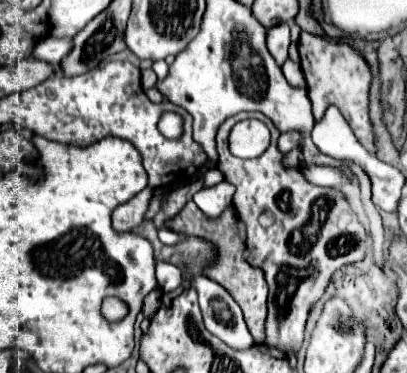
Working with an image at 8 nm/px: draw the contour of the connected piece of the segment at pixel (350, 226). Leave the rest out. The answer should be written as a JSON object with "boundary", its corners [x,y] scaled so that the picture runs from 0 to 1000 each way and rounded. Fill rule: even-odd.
{"boundary":[[[590,300],[560,316],[536,343],[531,365],[536,456],[550,466],[550,483],[580,504],[570,552],[609,622],[604,697],[614,713],[649,724],[649,745],[663,772],[654,922],[698,938],[708,954],[727,954],[747,912],[762,836],[791,799],[816,735],[835,713],[894,692],[899,622],[840,515],[757,493],[732,456],[703,456],[693,445],[693,413],[678,397],[683,365],[688,354],[673,343],[663,316],[639,300]],[[604,316],[644,322],[668,354],[658,402],[629,429],[590,429],[560,402],[565,338]]]}

